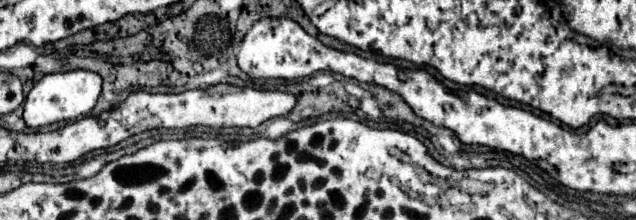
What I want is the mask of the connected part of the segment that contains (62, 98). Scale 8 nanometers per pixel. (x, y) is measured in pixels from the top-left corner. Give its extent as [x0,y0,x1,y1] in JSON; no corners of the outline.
[24,70,102,128]

